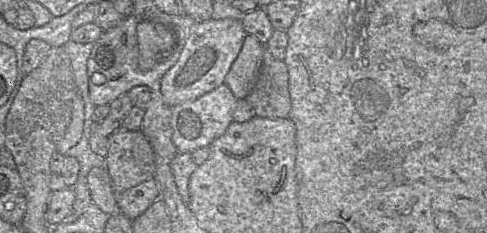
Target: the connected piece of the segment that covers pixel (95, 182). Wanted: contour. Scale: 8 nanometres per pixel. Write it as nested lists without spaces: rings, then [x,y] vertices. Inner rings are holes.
[[[94,167],[87,175],[92,202],[109,216],[118,212],[117,193],[105,167]]]

